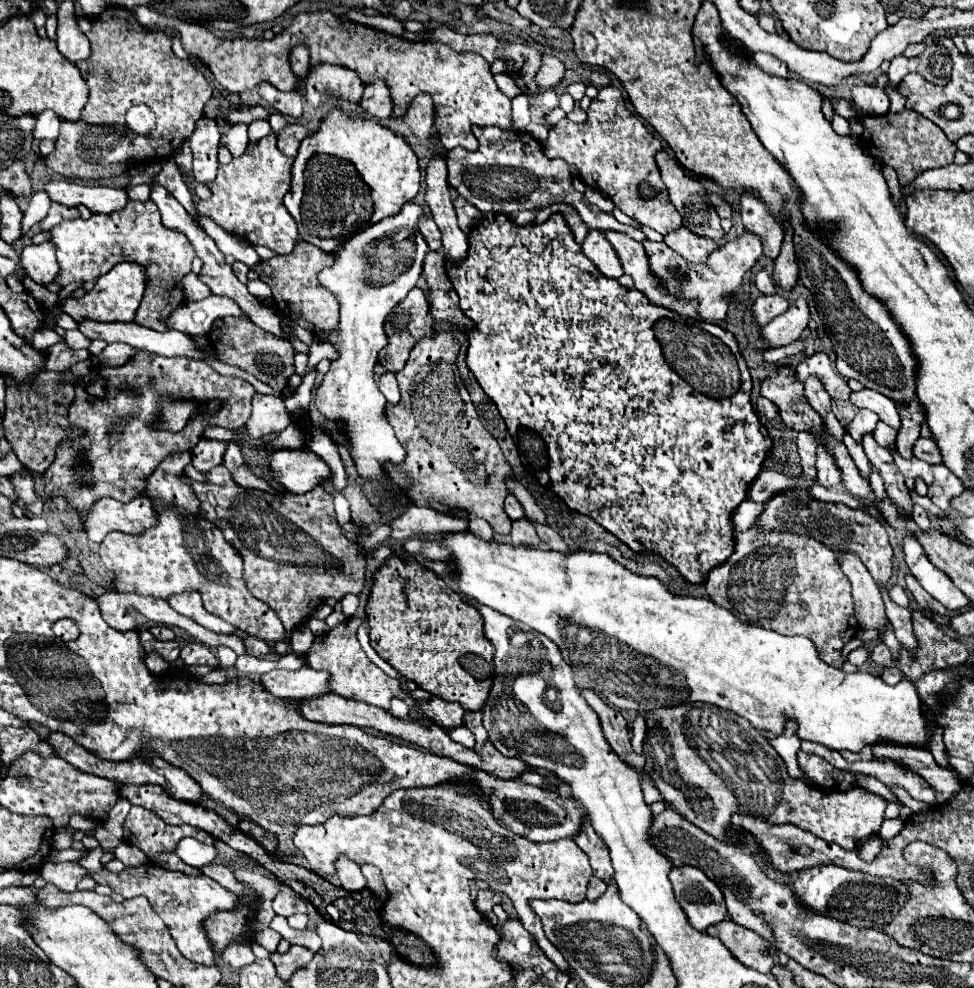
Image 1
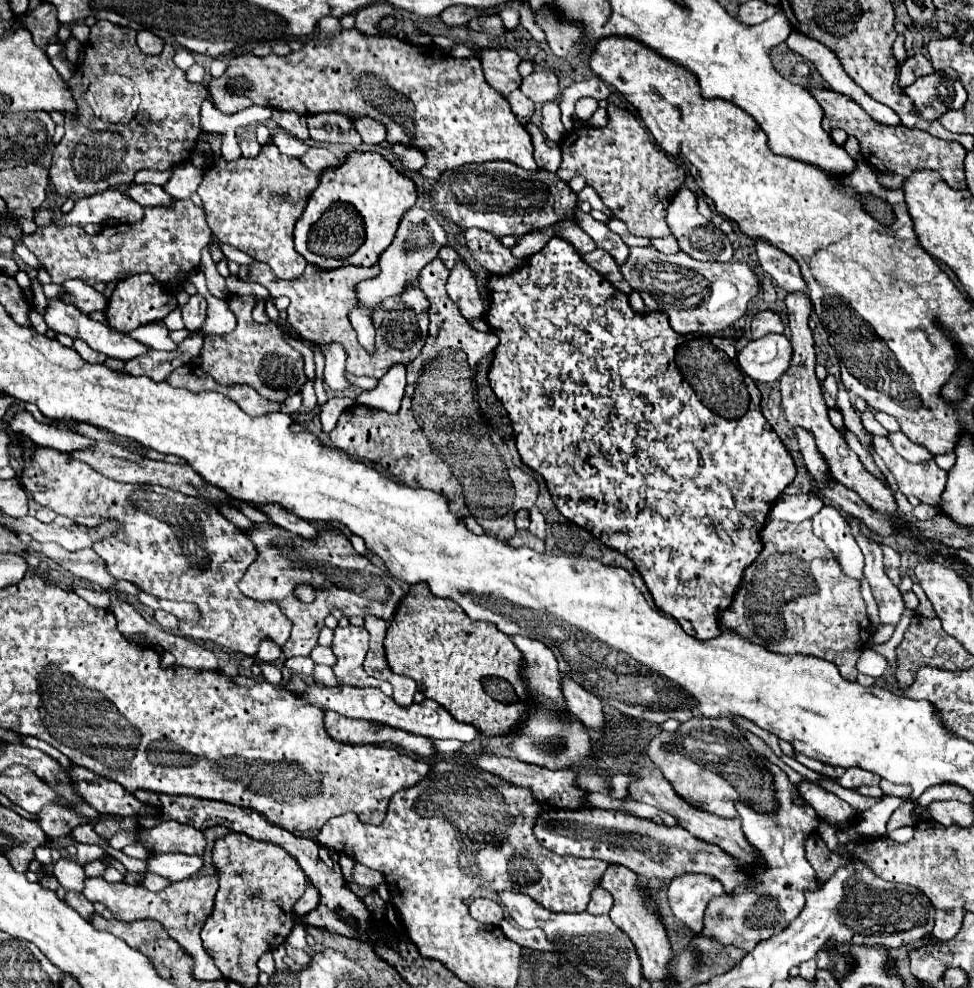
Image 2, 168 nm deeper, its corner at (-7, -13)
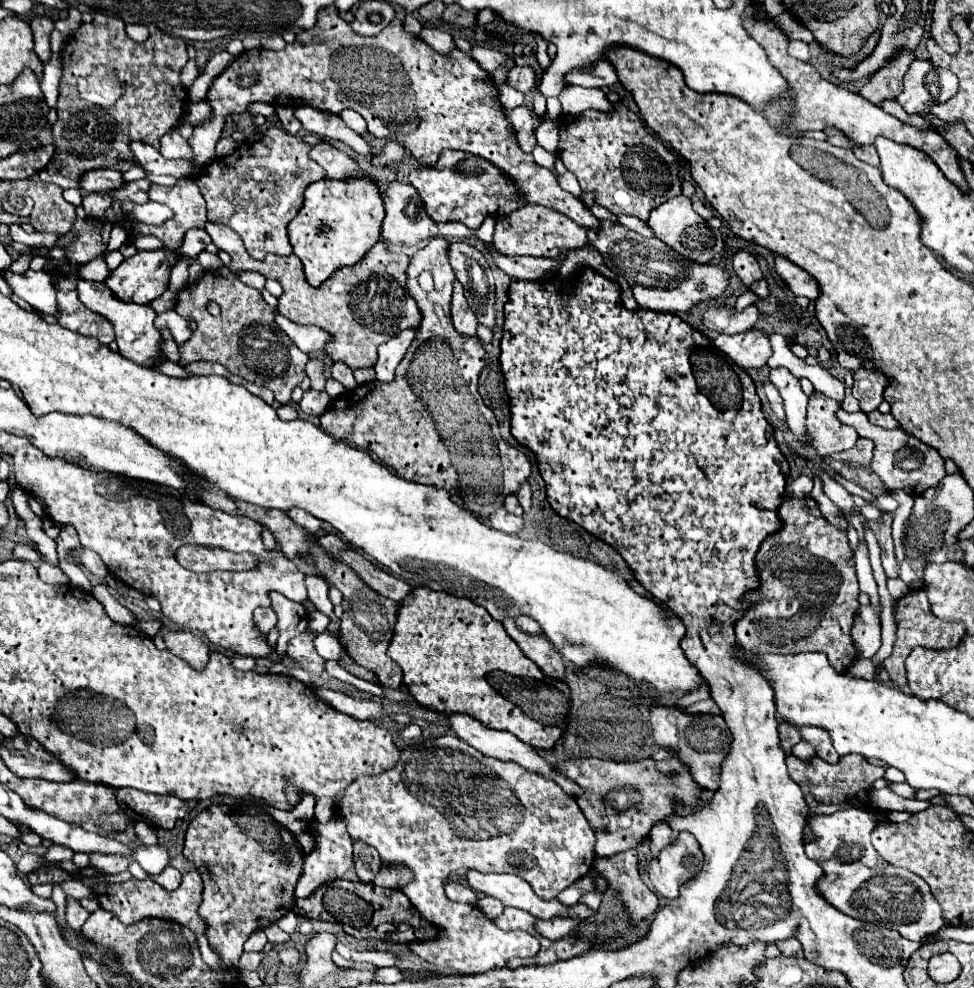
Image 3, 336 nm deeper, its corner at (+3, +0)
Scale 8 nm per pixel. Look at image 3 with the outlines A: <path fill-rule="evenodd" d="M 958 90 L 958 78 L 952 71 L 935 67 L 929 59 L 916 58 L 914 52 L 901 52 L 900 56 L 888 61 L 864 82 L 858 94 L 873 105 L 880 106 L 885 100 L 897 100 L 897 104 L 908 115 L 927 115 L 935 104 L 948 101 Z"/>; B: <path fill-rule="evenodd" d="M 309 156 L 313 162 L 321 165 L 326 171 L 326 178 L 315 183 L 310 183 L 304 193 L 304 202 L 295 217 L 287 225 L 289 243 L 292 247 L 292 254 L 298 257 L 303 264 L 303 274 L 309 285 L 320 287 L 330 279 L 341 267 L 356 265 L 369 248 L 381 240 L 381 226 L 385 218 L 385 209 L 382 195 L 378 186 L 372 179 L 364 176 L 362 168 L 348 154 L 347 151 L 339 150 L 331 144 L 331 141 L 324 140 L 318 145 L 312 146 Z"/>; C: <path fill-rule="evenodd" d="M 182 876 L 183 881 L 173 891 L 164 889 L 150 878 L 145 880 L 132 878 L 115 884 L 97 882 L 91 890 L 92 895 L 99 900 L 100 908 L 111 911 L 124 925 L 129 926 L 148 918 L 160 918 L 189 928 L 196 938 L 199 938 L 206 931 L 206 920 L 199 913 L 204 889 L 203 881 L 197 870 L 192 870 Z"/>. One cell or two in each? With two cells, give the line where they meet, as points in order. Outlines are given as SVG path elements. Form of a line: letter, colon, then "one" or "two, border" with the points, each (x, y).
A: two, border (915, 57), (904, 74), (902, 80), (903, 88), (896, 97), (897, 99)
B: two, border (364, 176), (341, 180), (326, 178)
C: one

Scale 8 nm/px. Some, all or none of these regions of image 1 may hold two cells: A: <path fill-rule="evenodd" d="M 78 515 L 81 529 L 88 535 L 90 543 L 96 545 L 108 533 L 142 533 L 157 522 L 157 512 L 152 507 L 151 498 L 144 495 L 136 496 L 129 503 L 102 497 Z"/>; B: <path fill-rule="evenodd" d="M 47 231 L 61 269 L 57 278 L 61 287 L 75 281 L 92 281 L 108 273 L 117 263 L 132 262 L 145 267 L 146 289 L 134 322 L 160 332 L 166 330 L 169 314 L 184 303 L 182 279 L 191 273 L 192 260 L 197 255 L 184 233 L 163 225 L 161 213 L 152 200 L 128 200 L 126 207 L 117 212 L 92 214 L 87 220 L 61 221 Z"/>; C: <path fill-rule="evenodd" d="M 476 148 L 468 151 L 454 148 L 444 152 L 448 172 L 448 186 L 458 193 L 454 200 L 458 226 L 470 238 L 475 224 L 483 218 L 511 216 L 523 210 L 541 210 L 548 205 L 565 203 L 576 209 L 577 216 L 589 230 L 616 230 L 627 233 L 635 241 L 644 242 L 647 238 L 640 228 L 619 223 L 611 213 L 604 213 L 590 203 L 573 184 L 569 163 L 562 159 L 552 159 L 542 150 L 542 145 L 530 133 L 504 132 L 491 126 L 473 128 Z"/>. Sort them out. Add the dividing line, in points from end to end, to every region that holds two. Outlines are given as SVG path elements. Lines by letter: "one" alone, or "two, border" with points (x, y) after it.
A: one
B: one
C: two, border (459, 196), (473, 204), (483, 217)

